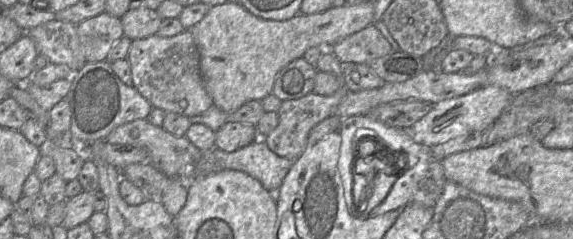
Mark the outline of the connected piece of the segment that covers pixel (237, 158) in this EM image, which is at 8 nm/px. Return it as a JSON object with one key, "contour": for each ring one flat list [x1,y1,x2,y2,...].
{"contour":[[263,138,250,145,226,152,214,148,204,155,193,168,187,171,188,177,201,170,238,170,256,178,271,193,275,194,283,183,295,160,280,157,269,149]]}

